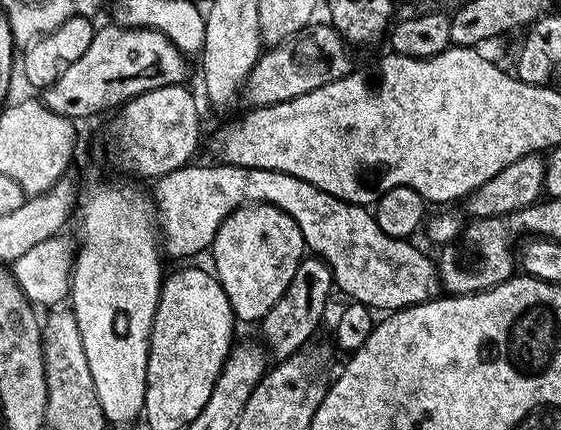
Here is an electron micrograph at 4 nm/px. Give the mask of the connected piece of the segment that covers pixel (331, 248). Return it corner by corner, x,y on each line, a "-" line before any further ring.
217,162
216,167
196,167
189,165
182,169
174,169
174,173
166,173
155,180
154,202
159,218
162,220
162,251
165,256
173,255
176,261
188,261
191,255
199,251
207,252
212,246
214,237
226,221
226,217
239,207
247,207
249,203
269,203
272,207
282,209
282,213
290,216
298,225
304,238
305,248
315,258
322,259
332,270
332,281
337,292
348,295
353,303
361,303
371,307
376,313
401,311
403,307
413,307
416,303
427,303
438,291
438,272
436,264
427,259
408,239
395,239
382,229
378,229
375,214
367,206
359,203
347,203
314,185
310,181
302,181
290,173
258,169
257,167
239,167
229,163

